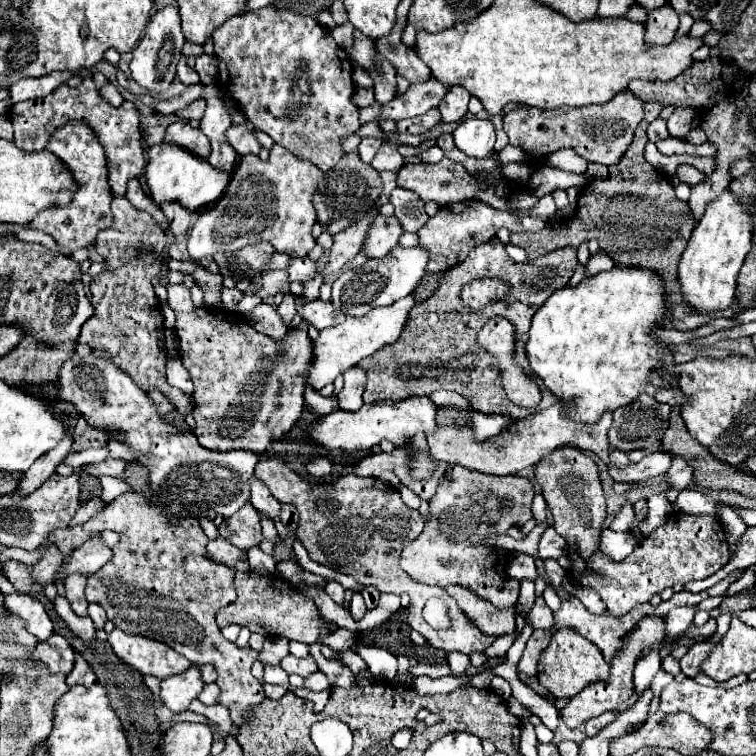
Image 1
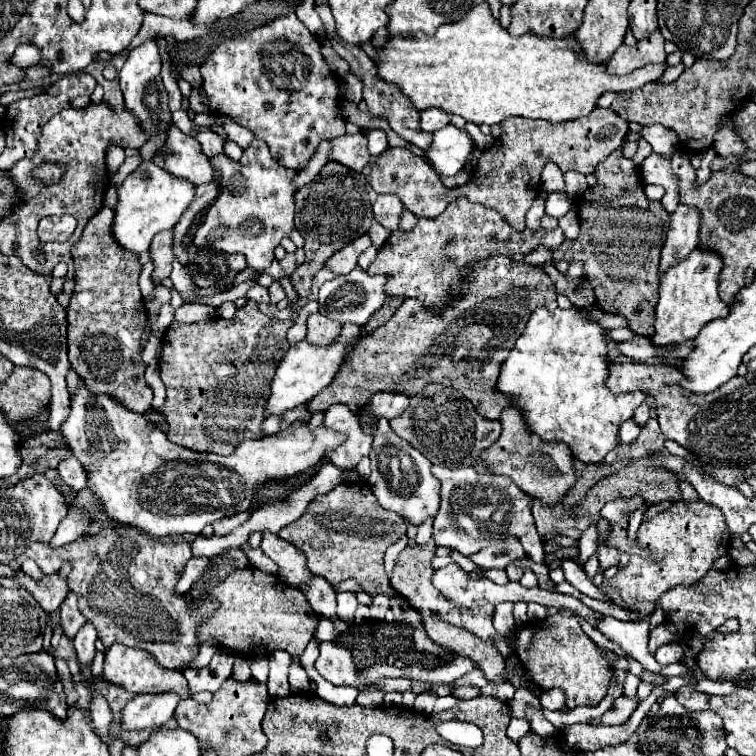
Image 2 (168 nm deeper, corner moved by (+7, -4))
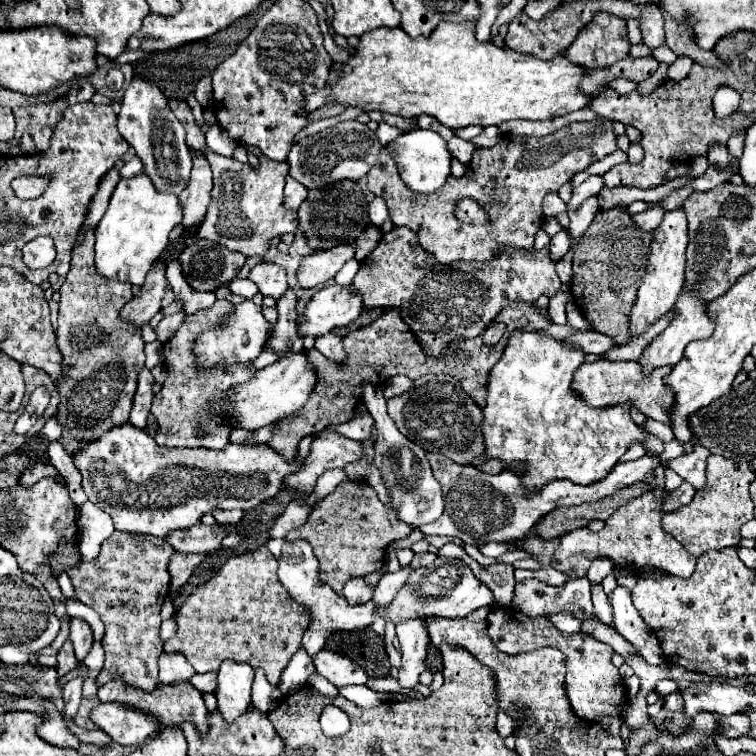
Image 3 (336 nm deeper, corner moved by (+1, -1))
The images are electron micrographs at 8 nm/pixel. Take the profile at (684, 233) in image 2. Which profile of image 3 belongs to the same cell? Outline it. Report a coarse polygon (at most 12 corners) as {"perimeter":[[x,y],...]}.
{"perimeter":[[687,216],[653,230],[631,338],[667,314],[683,288]]}

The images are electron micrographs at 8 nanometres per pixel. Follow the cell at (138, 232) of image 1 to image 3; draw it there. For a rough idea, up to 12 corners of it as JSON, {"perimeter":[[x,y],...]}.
{"perimeter":[[93,230],[59,294],[59,442],[129,420],[145,366],[121,320],[131,286],[93,266]]}

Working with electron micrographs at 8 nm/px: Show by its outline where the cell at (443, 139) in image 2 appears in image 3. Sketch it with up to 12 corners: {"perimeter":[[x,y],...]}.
{"perimeter":[[411,130],[387,144],[405,186],[439,190],[451,168],[447,142]]}

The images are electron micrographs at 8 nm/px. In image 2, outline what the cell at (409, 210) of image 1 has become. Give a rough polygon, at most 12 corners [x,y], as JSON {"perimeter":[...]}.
{"perimeter":[[379,195],[373,215],[391,233],[399,231],[403,203],[397,195]]}

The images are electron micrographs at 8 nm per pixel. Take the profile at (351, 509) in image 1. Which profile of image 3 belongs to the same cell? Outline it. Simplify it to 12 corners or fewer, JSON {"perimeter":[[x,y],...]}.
{"perimeter":[[341,482],[291,540],[317,554],[321,582],[383,566],[397,520],[365,482]]}

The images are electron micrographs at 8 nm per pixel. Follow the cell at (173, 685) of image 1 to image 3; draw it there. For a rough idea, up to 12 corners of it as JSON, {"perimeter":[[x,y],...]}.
{"perimeter":[[99,704],[89,718],[123,746],[157,732],[153,716]]}

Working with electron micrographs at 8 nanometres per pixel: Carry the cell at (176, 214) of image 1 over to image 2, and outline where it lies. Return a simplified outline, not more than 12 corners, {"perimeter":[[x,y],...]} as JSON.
{"perimeter":[[173,229],[161,231],[151,243],[153,277],[163,281],[173,263]]}

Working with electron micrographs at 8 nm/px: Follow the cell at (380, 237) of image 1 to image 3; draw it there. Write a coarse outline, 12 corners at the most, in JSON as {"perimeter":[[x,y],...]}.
{"perimeter":[[341,244],[305,256],[297,268],[297,286],[331,282],[355,254]]}

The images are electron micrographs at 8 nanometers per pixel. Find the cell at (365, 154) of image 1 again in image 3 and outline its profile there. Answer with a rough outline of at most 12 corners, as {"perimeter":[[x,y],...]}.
{"perimeter":[[339,122],[287,156],[307,190],[359,180],[377,164],[367,124]]}

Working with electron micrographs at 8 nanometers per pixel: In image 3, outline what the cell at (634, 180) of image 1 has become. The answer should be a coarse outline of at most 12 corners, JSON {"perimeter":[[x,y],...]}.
{"perimeter":[[599,210],[571,294],[593,330],[629,342],[651,232]]}

